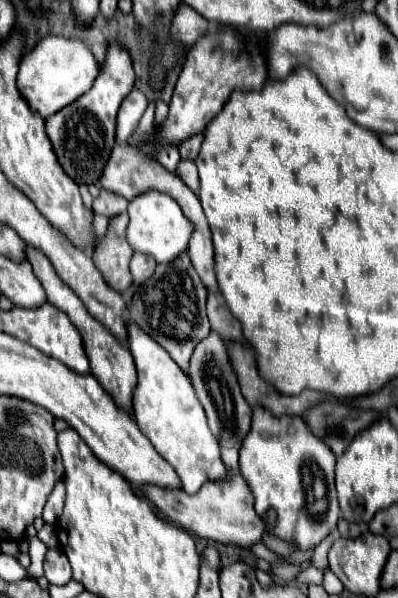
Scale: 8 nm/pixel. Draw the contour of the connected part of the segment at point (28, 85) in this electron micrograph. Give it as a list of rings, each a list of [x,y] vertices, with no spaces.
[[[46,36],[36,44],[34,50],[30,50],[22,58],[18,70],[18,90],[28,100],[32,110],[36,110],[42,118],[48,118],[64,106],[72,104],[82,94],[86,94],[98,74],[100,62],[80,40],[70,40],[64,36]]]

